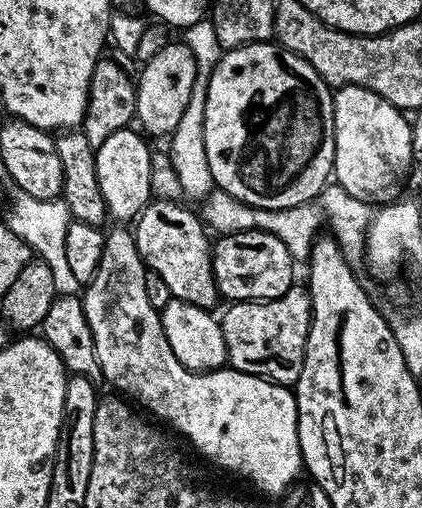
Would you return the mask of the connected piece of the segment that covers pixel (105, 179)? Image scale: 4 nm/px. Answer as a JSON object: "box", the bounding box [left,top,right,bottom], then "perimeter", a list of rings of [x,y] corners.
{"box":[95,128,154,223],"perimeter":[[[129,128],[114,132],[110,140],[95,147],[96,179],[98,188],[104,197],[106,214],[109,219],[117,218],[120,222],[129,221],[128,223],[131,223],[140,211],[153,201],[152,156],[154,150],[153,147],[148,147],[143,140],[145,141],[135,129]]]}

